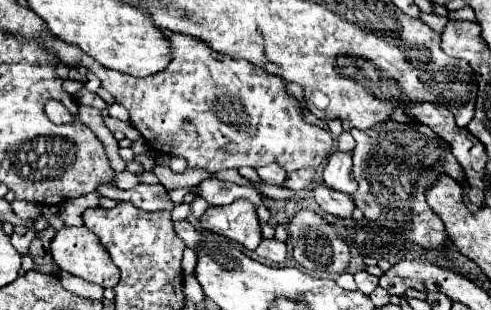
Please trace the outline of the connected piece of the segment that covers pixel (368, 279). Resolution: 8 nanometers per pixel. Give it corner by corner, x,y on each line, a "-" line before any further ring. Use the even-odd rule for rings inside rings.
361,270
361,272
355,274
355,282
357,282
357,288
359,288
363,294
371,294
371,292
377,288
377,284
379,284
379,280
377,280
375,276
367,274
365,270

